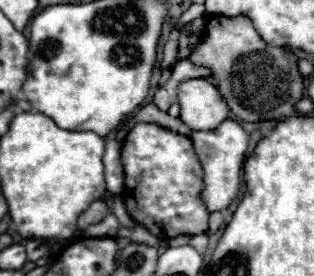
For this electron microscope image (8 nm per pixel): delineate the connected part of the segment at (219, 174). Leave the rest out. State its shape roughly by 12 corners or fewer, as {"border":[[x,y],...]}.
{"border":[[226,119],[192,131],[204,169],[208,211],[226,209],[240,189],[248,133]]}

